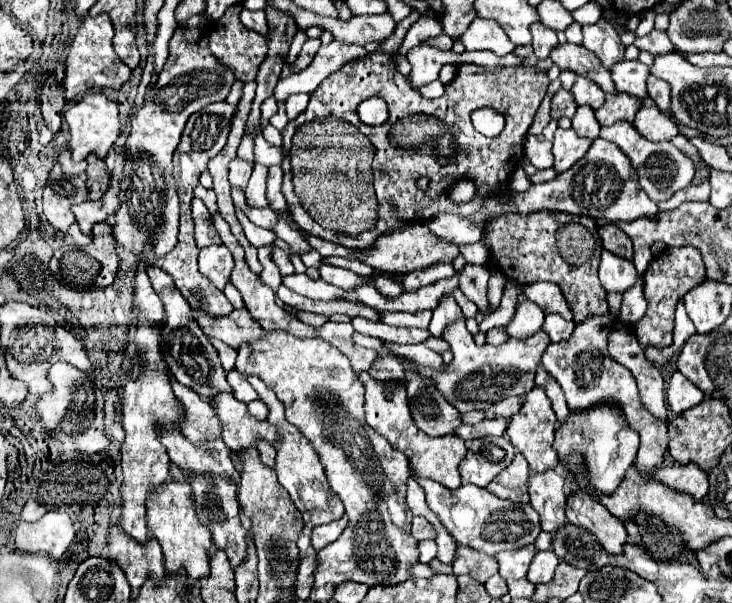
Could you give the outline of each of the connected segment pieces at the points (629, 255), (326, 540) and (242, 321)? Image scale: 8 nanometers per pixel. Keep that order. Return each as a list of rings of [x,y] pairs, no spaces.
[[[601,224],[599,226],[599,236],[603,242],[603,248],[609,252],[615,252],[621,258],[633,260],[633,244],[631,238],[617,228],[617,224]]]
[[[343,514],[343,518],[335,520],[335,522],[329,522],[329,524],[323,524],[323,526],[317,526],[311,534],[311,542],[313,542],[313,548],[315,550],[321,550],[325,548],[327,544],[331,544],[333,540],[339,538],[339,534],[345,530],[347,526],[347,514]]]
[[[246,308],[233,310],[225,318],[209,318],[199,310],[193,310],[193,316],[207,336],[225,342],[233,350],[239,350],[239,344],[249,344],[262,338],[266,333],[253,320]]]

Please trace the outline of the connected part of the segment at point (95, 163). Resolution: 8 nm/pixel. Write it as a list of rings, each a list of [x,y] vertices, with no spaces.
[[[89,156],[87,158],[89,166],[87,166],[87,188],[89,188],[89,198],[97,200],[101,198],[111,182],[111,174],[107,172],[107,166],[103,160],[99,160],[97,156]]]

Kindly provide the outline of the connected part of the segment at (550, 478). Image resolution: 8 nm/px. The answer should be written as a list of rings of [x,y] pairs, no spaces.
[[[555,470],[529,476],[529,496],[531,506],[541,516],[541,526],[545,532],[553,532],[565,524],[565,478]]]

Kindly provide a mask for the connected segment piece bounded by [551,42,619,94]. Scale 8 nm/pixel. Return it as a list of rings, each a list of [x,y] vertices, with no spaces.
[[[569,42],[561,44],[551,52],[551,60],[555,64],[559,64],[561,70],[571,70],[575,74],[583,74],[585,78],[593,80],[595,84],[601,86],[603,92],[619,94],[611,80],[611,72],[605,70],[603,64],[599,62],[599,58],[593,52],[589,52],[585,46],[577,46],[577,44],[569,44]]]

